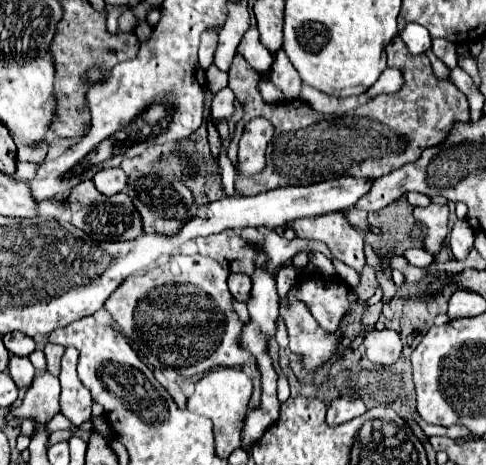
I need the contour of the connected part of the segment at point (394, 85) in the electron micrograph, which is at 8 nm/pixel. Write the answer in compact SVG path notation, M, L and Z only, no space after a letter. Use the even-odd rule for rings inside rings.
M387 67L379 81L367 91L371 97L377 97L377 95L383 95L383 93L395 93L401 89L401 85L405 85L405 79L403 79L403 73L395 67Z

